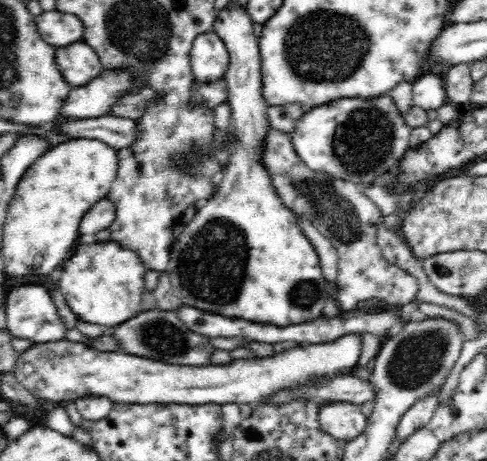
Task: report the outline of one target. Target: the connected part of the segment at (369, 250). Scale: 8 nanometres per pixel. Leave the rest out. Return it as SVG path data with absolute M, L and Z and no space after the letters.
M269 125L266 129L266 152L263 153L263 161L266 161L266 169L269 170L270 180L274 189L281 198L283 205L287 206L295 216L295 219L308 219L319 232L323 232L338 253L338 275L335 283L335 299L340 310L355 311L361 301L369 299L381 299L391 304L391 307L399 308L418 297L417 278L399 266L386 260L383 252L377 244L379 223L382 211L371 198L363 195L360 185L328 175L325 172L315 172L306 167L296 155L292 144L291 134L275 129Z

